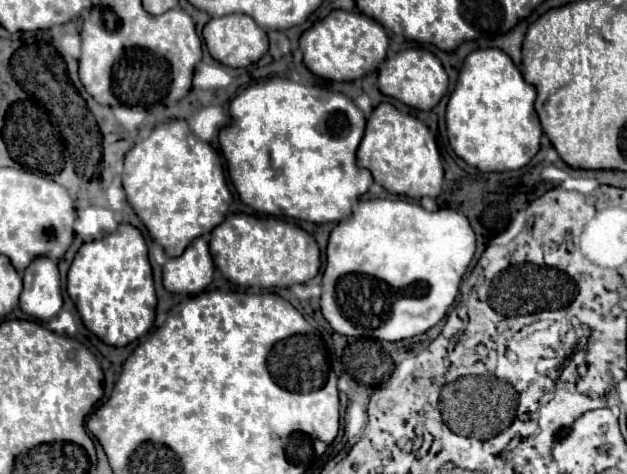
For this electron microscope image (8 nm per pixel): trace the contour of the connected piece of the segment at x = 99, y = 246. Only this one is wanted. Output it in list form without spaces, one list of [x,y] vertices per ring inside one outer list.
[[[121,223],[115,233],[81,245],[69,267],[67,293],[77,305],[85,327],[103,343],[125,347],[145,335],[155,319],[157,295],[141,231],[129,223]]]

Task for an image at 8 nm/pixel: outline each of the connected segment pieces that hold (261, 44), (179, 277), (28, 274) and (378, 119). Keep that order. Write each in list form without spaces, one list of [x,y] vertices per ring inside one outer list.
[[[243,13],[213,17],[203,29],[203,39],[211,57],[227,67],[247,67],[259,61],[267,53],[267,47],[269,47],[267,33],[261,27],[257,27],[257,23],[249,15],[243,15]]]
[[[205,237],[195,239],[183,255],[163,265],[163,285],[171,293],[201,293],[213,281],[213,259]]]
[[[35,259],[31,267],[23,273],[23,293],[21,305],[23,313],[39,319],[51,321],[63,307],[59,269],[53,259]]]
[[[381,103],[371,113],[365,137],[357,149],[357,165],[369,169],[375,183],[395,195],[411,199],[439,197],[443,189],[443,163],[429,127],[413,115],[403,115],[391,103]]]

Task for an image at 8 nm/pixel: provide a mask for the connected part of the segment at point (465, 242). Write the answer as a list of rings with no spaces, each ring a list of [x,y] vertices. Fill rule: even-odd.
[[[403,199],[359,201],[353,215],[335,225],[327,245],[325,281],[321,283],[321,313],[341,335],[401,341],[437,325],[453,305],[463,273],[475,253],[475,235],[465,215],[453,209],[425,211]]]

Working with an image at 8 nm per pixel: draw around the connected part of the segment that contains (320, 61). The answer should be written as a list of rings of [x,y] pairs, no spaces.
[[[343,9],[331,11],[319,25],[307,29],[299,39],[303,63],[307,65],[307,69],[329,81],[355,81],[369,75],[371,71],[375,71],[375,63],[379,67],[385,59],[387,45],[389,39],[383,25],[367,15],[349,13]]]

